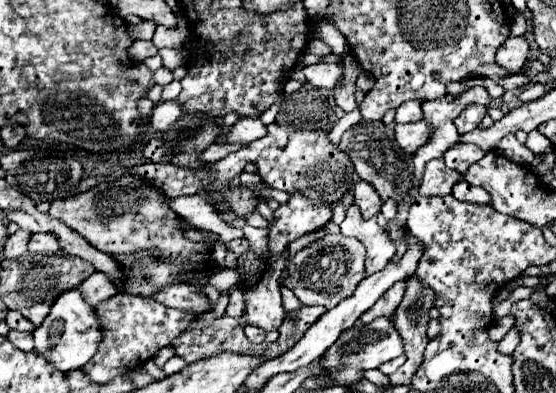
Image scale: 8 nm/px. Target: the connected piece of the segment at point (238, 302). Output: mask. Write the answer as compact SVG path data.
M236 284L232 288L232 294L230 294L230 304L226 308L226 316L240 318L242 316L242 310L244 310L244 290Z

